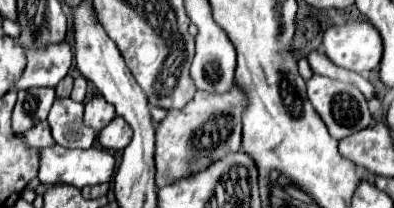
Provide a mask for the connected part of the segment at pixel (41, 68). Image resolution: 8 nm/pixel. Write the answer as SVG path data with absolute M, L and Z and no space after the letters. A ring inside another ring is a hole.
M67 41L53 43L43 49L27 51L27 67L17 83L17 89L25 87L55 87L73 63L73 51Z

